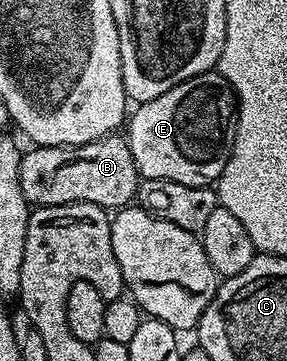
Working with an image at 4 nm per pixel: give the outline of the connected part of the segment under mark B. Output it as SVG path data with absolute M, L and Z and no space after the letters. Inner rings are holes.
M124 136L100 137L82 145L39 145L30 150L30 153L22 152L19 167L21 193L29 200L30 206L91 203L106 211L116 211L126 208L137 196L139 174L131 155L131 147Z

